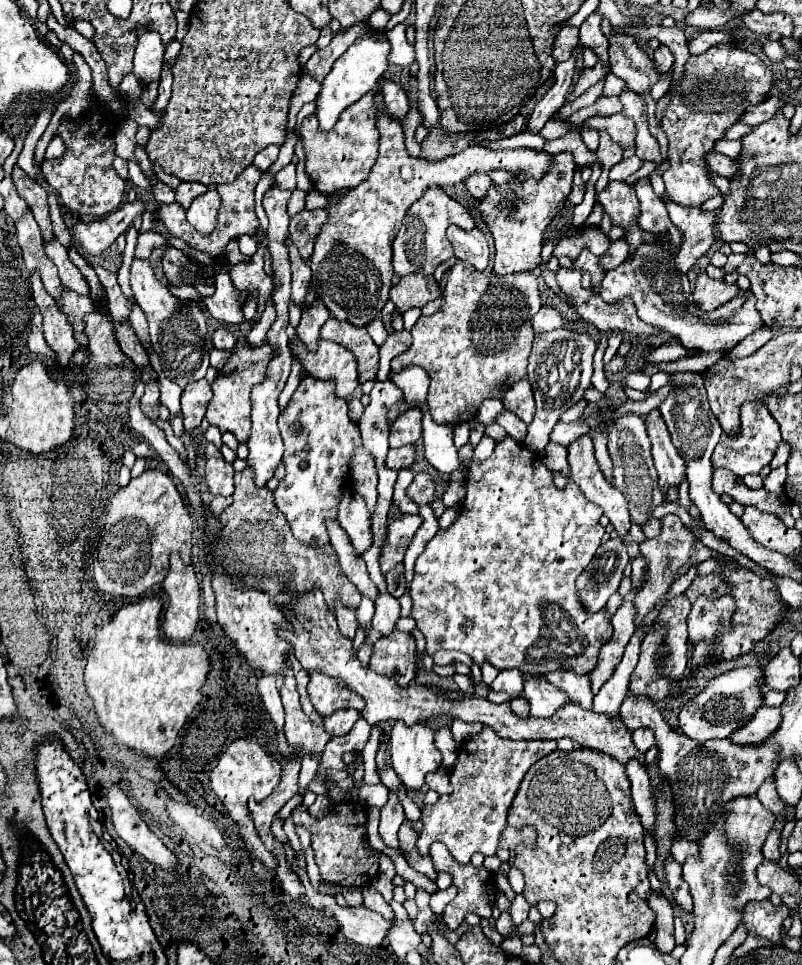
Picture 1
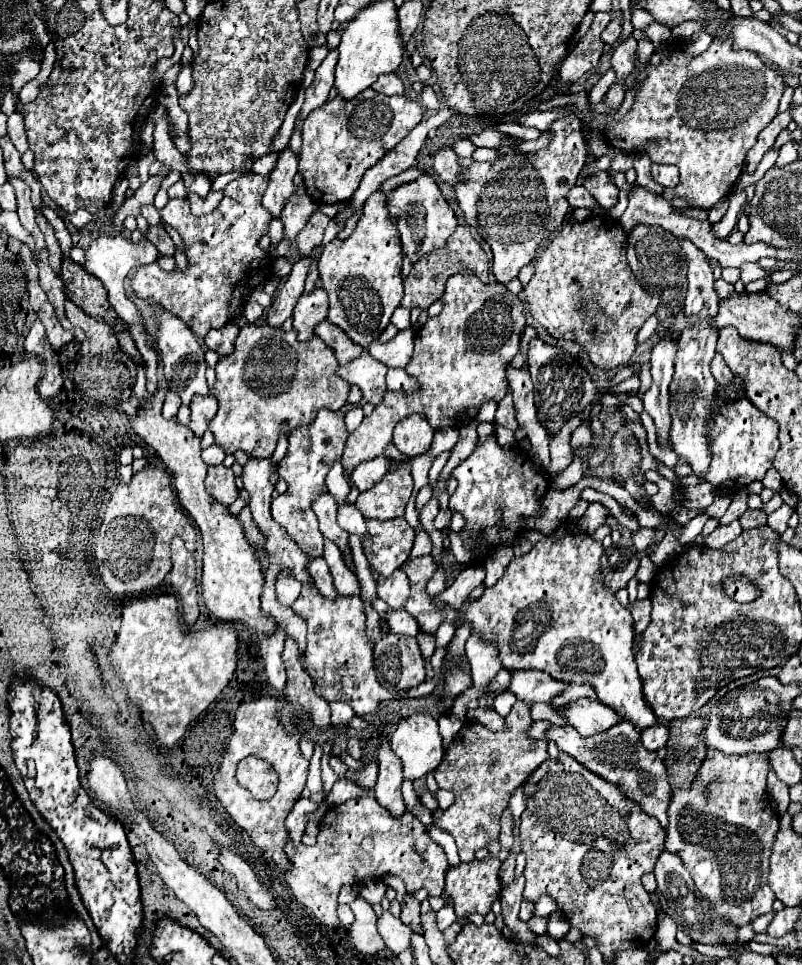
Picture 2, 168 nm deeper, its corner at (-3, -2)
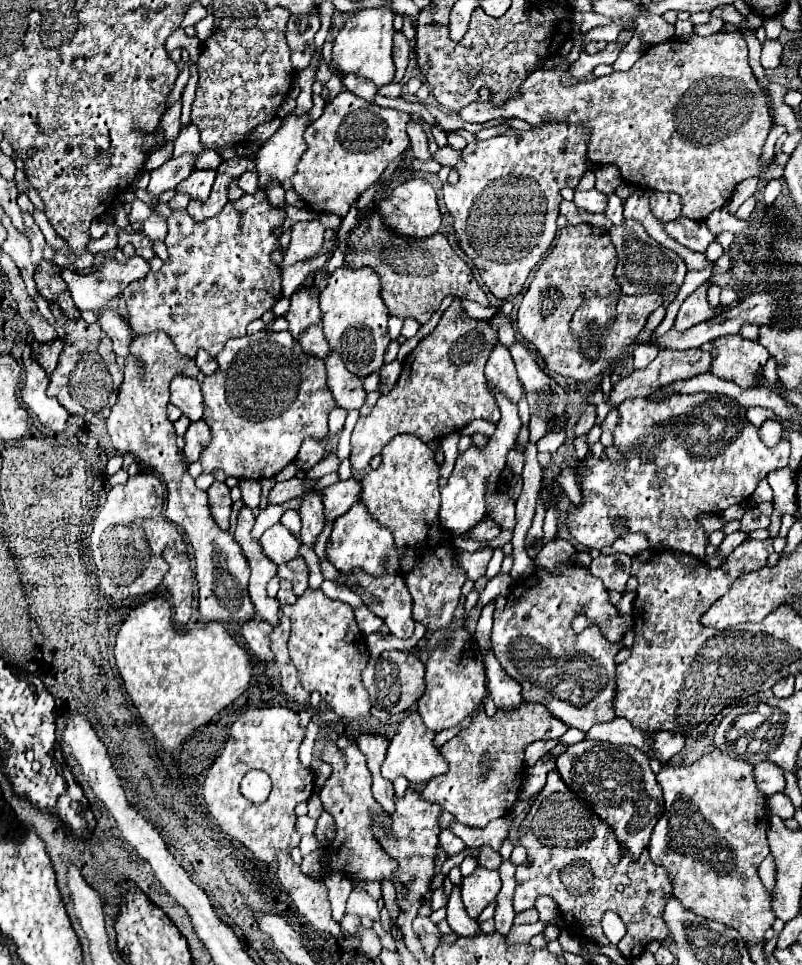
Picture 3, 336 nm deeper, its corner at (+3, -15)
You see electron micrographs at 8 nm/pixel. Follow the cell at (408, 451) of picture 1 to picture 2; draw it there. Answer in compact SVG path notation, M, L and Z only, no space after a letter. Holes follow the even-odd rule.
M380 455L376 459L370 459L368 463L360 463L360 467L356 467L356 471L352 473L352 483L364 491L374 487L388 471L392 469L392 459L386 455Z

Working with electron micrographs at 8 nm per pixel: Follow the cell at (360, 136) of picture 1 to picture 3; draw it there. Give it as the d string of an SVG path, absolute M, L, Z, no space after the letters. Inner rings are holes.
M340 92L324 106L324 114L306 128L308 150L296 166L292 188L304 198L312 212L334 212L344 218L356 196L376 184L388 164L408 148L408 120L410 114L406 112L380 108L352 92Z

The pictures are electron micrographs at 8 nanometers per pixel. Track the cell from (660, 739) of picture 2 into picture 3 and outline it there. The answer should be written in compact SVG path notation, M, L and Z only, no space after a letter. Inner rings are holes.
M654 732L652 734L652 740L654 740L654 750L652 754L656 758L660 758L662 762L670 760L672 756L676 756L682 748L684 748L684 736L678 736L674 732Z

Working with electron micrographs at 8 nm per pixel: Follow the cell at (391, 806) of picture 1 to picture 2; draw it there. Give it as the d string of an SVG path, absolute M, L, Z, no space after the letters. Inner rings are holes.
M380 743L378 749L378 781L374 787L376 799L380 805L384 805L392 817L402 817L406 813L404 801L402 801L402 781L404 781L404 771L400 759L392 753L388 743Z

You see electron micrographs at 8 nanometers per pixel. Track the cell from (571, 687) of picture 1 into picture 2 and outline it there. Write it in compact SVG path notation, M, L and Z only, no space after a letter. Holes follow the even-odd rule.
M516 671L512 673L512 683L510 691L526 703L536 703L536 701L552 701L556 695L560 695L568 683L552 679L544 671Z

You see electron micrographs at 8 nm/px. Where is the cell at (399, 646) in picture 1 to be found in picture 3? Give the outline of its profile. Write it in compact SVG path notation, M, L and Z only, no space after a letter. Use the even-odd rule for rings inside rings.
M400 650L384 652L382 656L368 660L366 668L362 670L362 682L370 694L372 706L386 710L390 714L396 714L396 702L398 702L398 714L400 714L400 712L408 710L414 702L418 702L420 696L424 694L424 688L426 688L424 662L418 656L406 654Z

